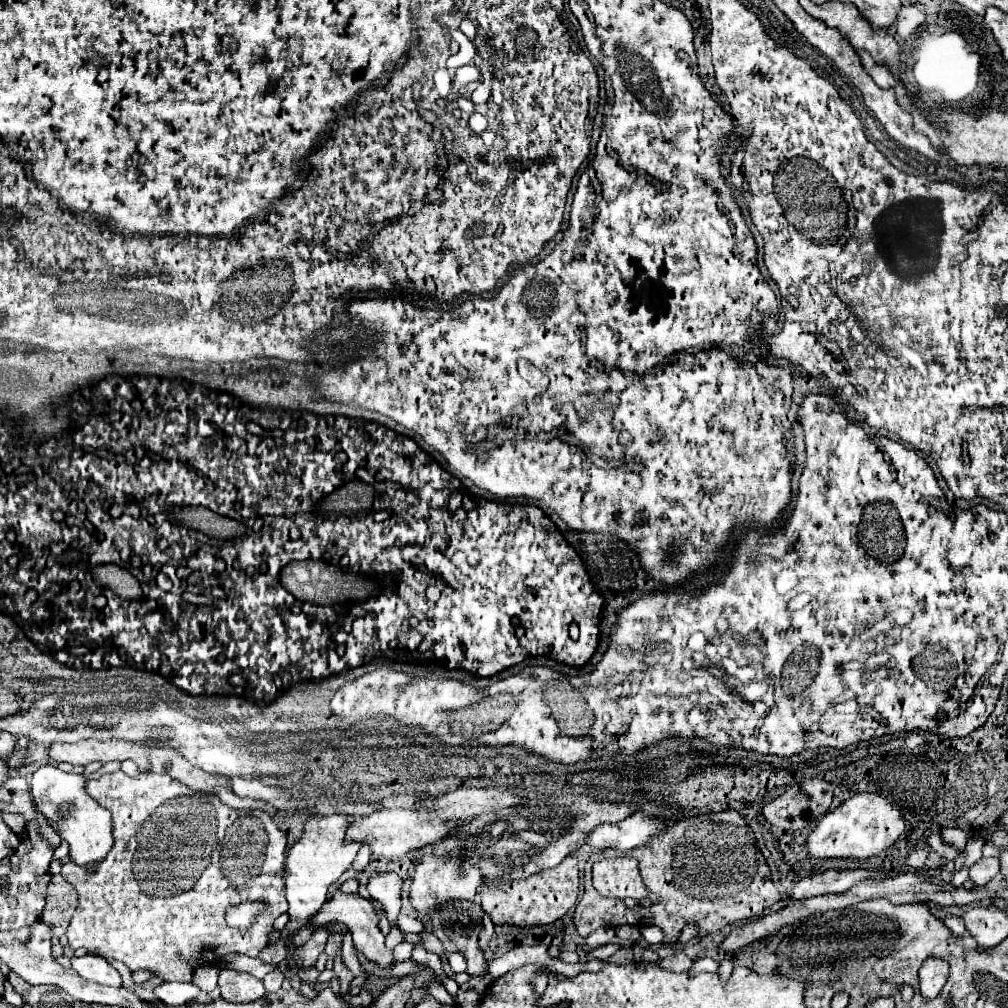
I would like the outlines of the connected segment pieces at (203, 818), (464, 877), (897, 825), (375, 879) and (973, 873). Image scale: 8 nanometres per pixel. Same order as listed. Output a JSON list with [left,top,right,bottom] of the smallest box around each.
[[61,771,287,981],[409,853,481,917],[805,793,905,859],[367,871,403,925],[969,857,999,885]]

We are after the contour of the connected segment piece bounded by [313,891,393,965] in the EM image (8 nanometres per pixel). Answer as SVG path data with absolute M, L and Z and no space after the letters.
M337 891L335 895L331 895L331 897L323 903L321 911L313 917L313 923L315 923L315 925L325 925L325 923L331 923L331 921L339 921L339 923L345 923L345 925L349 927L349 931L353 933L355 949L363 951L363 955L365 955L367 959L377 961L379 965L389 965L389 963L393 963L393 953L391 953L391 949L387 949L387 947L383 945L385 935L383 935L383 933L379 931L379 927L377 927L379 917L375 915L375 911L373 911L373 907L371 907L369 899L361 897L359 893L343 893L343 891Z

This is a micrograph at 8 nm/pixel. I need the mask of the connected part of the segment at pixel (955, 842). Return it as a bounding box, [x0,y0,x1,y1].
[941,827,969,851]

